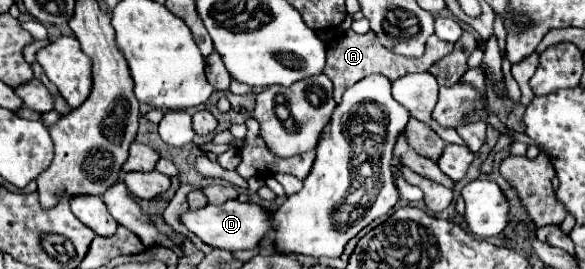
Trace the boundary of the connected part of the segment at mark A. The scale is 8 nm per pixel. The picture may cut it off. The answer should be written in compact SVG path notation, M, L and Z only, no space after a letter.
M347 30L345 34L341 34L337 40L333 40L327 46L327 68L325 68L325 74L333 82L333 96L339 102L343 92L347 90L347 86L353 86L355 82L359 82L361 78L365 78L369 74L383 74L383 76L387 76L393 82L393 80L397 80L397 78L401 78L401 76L405 76L409 72L425 72L425 70L429 70L431 64L435 64L437 60L447 56L451 50L453 50L451 42L439 40L435 34L431 34L427 44L425 44L425 56L415 60L415 58L399 56L399 54L389 52L387 48L379 46L379 38L375 36L375 32L357 34L353 30Z

